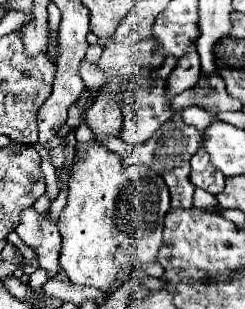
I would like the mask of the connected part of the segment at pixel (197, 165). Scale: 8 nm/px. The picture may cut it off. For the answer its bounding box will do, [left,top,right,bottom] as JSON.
[190,153,224,195]

